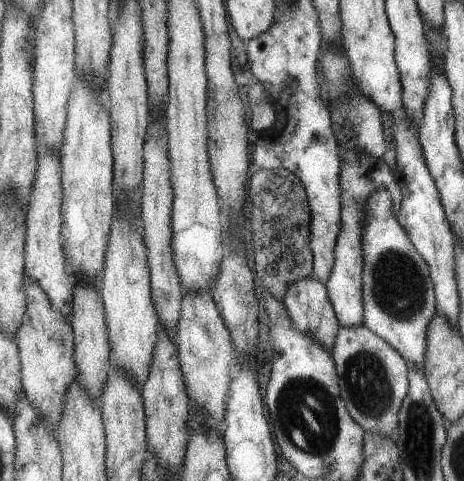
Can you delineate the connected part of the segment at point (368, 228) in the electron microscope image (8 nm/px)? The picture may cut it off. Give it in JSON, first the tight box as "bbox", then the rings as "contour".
{"bbox":[361,188,436,366],"contour":[[[383,188],[375,189],[366,203],[366,224],[361,233],[362,245],[362,325],[374,336],[389,344],[408,364],[422,366],[426,352],[425,332],[436,312],[434,291],[427,264],[415,251],[404,229],[396,222],[391,210],[391,197]]]}

